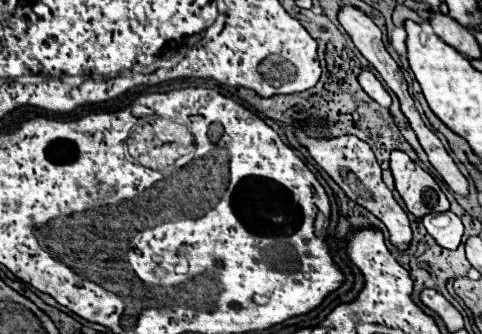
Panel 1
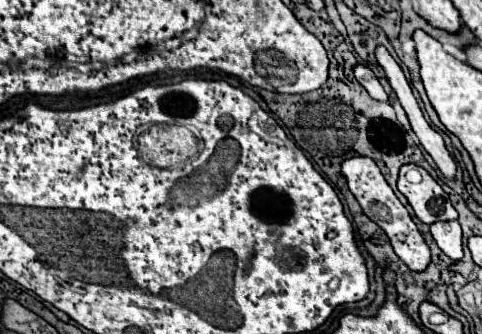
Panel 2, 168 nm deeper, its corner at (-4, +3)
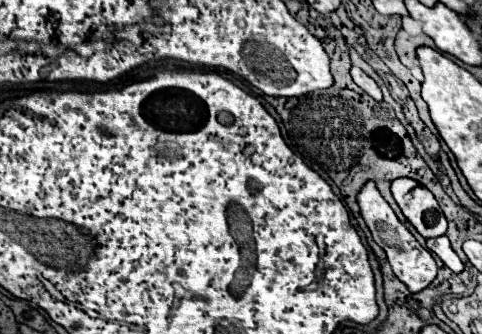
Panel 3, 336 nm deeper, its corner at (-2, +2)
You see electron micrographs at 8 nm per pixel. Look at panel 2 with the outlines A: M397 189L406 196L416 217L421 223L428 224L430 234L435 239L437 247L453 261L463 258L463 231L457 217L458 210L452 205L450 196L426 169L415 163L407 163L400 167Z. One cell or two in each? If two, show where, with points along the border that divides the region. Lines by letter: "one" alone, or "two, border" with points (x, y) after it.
A: two, border (456, 219), (435, 221), (429, 226)

